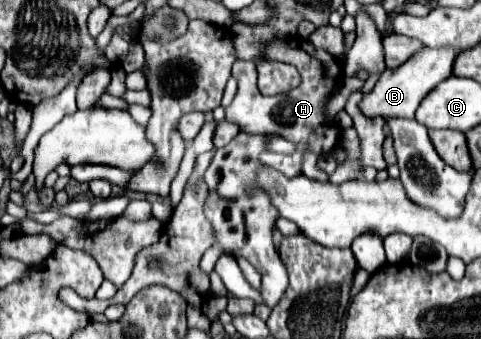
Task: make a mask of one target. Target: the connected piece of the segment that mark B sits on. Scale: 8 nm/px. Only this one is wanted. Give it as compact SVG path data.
M450 47L444 49L420 49L414 59L410 59L410 71L406 71L406 65L401 65L396 69L386 69L380 75L374 89L362 97L360 101L360 111L364 115L374 115L382 117L384 121L392 118L414 119L416 107L420 105L420 101L444 79L448 79L452 75L452 63L454 63L456 51Z

